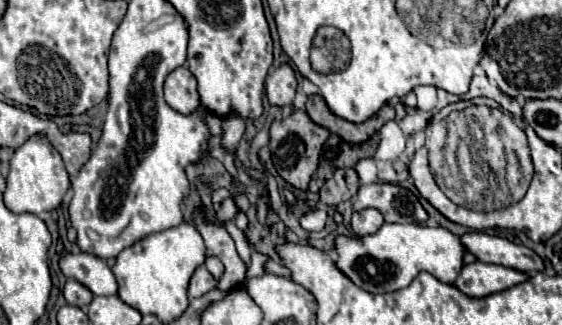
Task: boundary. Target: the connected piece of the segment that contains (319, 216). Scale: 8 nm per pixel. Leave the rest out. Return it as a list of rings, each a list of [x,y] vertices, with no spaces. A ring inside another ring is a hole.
[[[310,210],[310,212],[306,212],[306,214],[300,218],[300,224],[302,224],[302,228],[308,230],[308,232],[318,232],[318,230],[324,228],[326,218],[328,218],[328,216],[326,216],[326,210]]]

